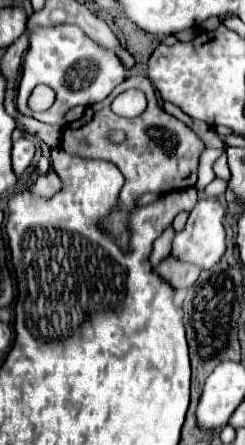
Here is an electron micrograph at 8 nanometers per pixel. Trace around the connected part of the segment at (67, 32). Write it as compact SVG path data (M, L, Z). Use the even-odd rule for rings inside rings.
M76 24L38 26L30 34L30 46L24 54L16 106L24 116L32 116L40 122L56 124L62 128L66 110L74 106L92 106L96 102L102 102L122 80L126 80L126 68L122 66L114 50L102 48L98 42L88 38ZM38 84L46 84L56 92L56 102L46 112L32 112L28 108L28 98Z

